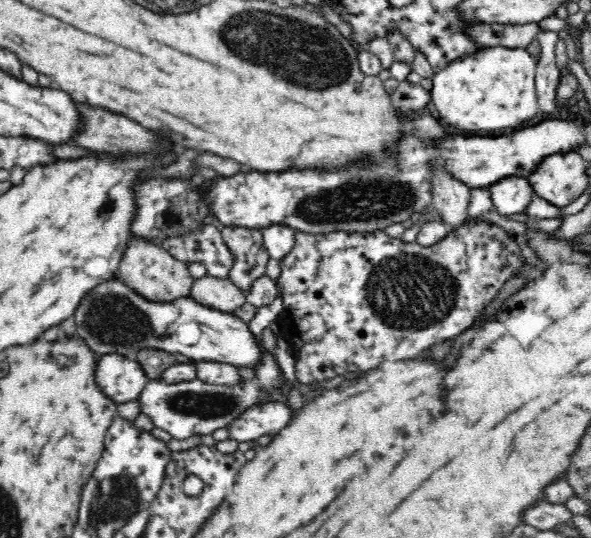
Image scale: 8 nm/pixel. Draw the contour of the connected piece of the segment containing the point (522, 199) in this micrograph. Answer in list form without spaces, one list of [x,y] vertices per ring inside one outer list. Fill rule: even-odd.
[[[504,178],[487,189],[492,194],[494,209],[500,215],[523,213],[536,196],[530,182],[524,178]]]

